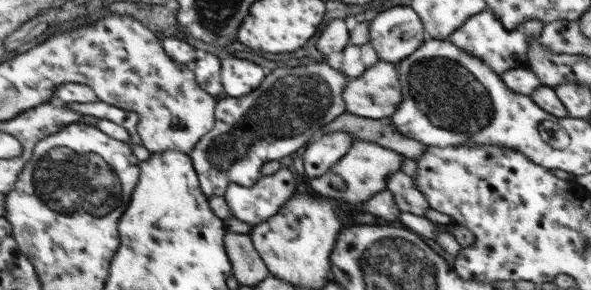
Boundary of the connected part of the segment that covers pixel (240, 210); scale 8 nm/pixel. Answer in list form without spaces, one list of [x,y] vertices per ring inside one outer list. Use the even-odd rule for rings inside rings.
[[[279,167],[273,174],[261,176],[252,187],[230,182],[223,198],[232,217],[255,226],[278,213],[296,191],[295,187],[292,172]]]

